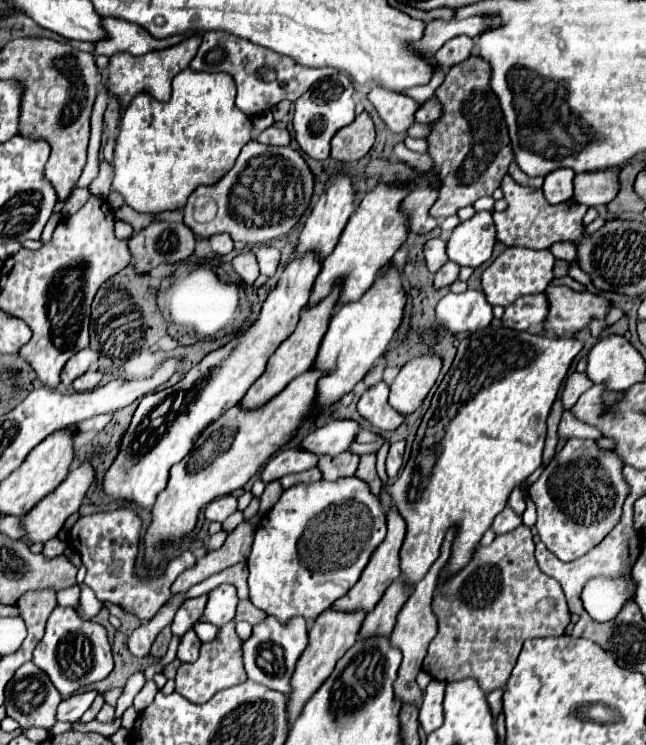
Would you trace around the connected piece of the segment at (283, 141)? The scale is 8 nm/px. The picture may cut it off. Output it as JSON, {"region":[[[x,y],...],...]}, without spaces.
{"region":[[[269,127],[265,129],[263,133],[257,135],[257,141],[265,143],[265,145],[289,145],[291,141],[291,135],[287,129],[279,129],[279,127]]]}

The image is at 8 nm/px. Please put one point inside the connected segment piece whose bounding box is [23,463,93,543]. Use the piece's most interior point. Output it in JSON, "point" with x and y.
{"point":[44,522]}

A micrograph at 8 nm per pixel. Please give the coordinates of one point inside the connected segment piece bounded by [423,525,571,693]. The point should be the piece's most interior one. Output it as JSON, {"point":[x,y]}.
{"point":[485,611]}

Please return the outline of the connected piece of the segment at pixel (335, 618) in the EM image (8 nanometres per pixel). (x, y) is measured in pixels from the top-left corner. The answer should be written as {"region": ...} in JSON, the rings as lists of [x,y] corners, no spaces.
{"region":[[[327,609],[323,611],[315,623],[309,629],[309,647],[305,649],[305,653],[301,655],[297,669],[293,673],[291,685],[293,685],[293,693],[289,695],[289,723],[295,721],[295,717],[299,717],[299,709],[303,709],[303,705],[307,703],[307,697],[311,697],[311,693],[315,693],[315,687],[323,685],[323,681],[331,675],[331,669],[335,669],[335,661],[339,661],[339,657],[343,657],[343,653],[355,643],[357,633],[361,629],[361,623],[365,619],[365,611],[355,611],[355,613],[343,613],[339,609]]]}

